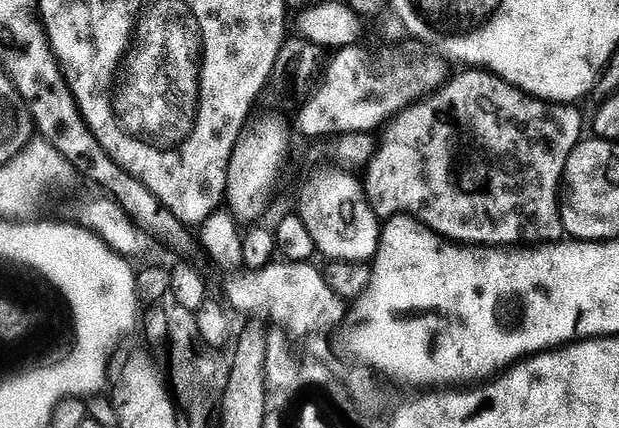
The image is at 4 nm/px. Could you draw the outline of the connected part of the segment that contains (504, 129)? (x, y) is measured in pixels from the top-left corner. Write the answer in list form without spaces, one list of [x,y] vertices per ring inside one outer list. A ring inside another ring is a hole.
[[[470,67],[466,73],[458,73],[449,78],[442,88],[431,93],[429,97],[408,106],[397,114],[385,126],[384,132],[381,134],[382,145],[377,146],[376,152],[370,158],[365,166],[366,177],[365,184],[368,186],[368,192],[373,197],[378,197],[378,201],[382,201],[382,197],[386,197],[386,193],[390,193],[390,201],[398,201],[398,205],[390,205],[390,209],[394,209],[394,217],[402,216],[398,209],[409,209],[407,217],[415,217],[417,221],[427,225],[434,233],[439,233],[441,237],[455,243],[463,243],[466,245],[484,245],[487,247],[518,247],[523,243],[553,243],[563,240],[564,230],[562,228],[562,210],[560,208],[560,190],[564,185],[564,172],[566,170],[566,160],[570,157],[570,152],[577,147],[578,142],[583,140],[582,133],[582,115],[576,110],[573,104],[555,105],[552,101],[541,101],[539,97],[533,97],[530,93],[518,89],[512,83],[508,83],[502,77],[496,76],[481,67]],[[466,95],[478,95],[480,97],[480,123],[482,123],[482,143],[476,143],[476,155],[462,155],[464,165],[456,165],[454,159],[448,153],[448,129],[446,125],[442,125],[442,121],[450,115],[450,107],[460,107]]]

